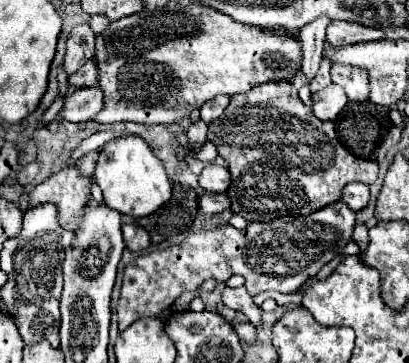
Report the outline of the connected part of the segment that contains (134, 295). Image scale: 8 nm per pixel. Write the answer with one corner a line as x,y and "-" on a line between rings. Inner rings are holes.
342,202
328,204
310,216
296,220
278,218
272,222
250,222
246,230
236,230
230,224
220,226
212,232
190,234
184,242
152,252
132,260
124,270
124,284
118,302
120,330
138,318
158,316
162,310
172,306
172,302
184,290
198,290
198,286
214,278
226,282
232,274
242,274
246,278
246,290
256,296
264,290
296,292
308,276
314,276
324,264
328,264
340,250
352,240
356,226
356,212

